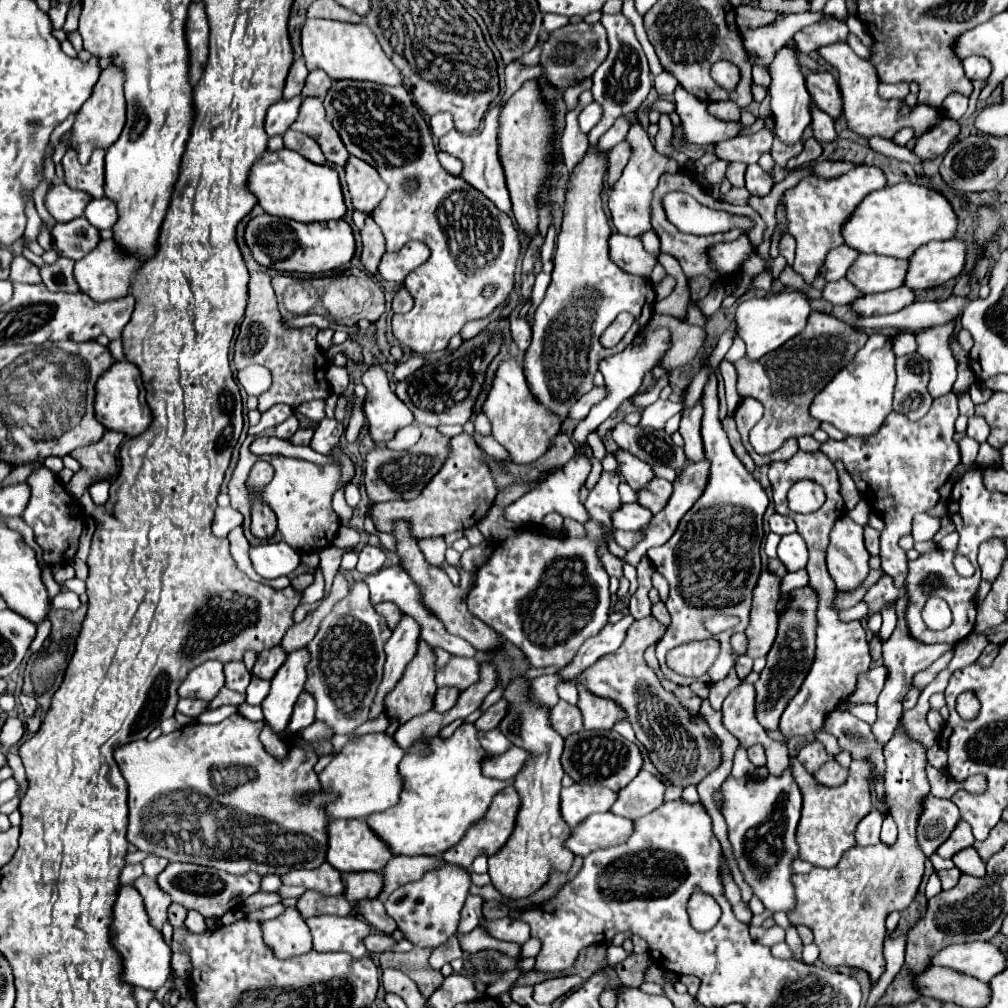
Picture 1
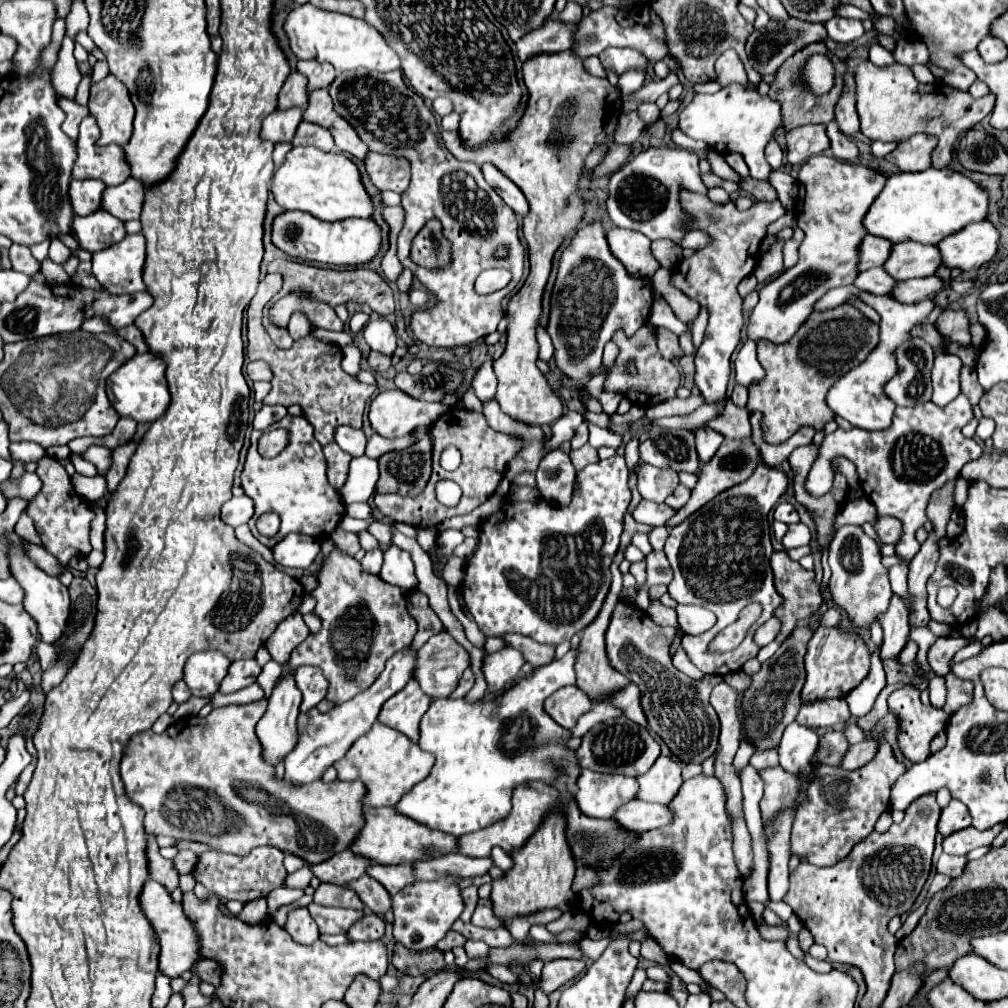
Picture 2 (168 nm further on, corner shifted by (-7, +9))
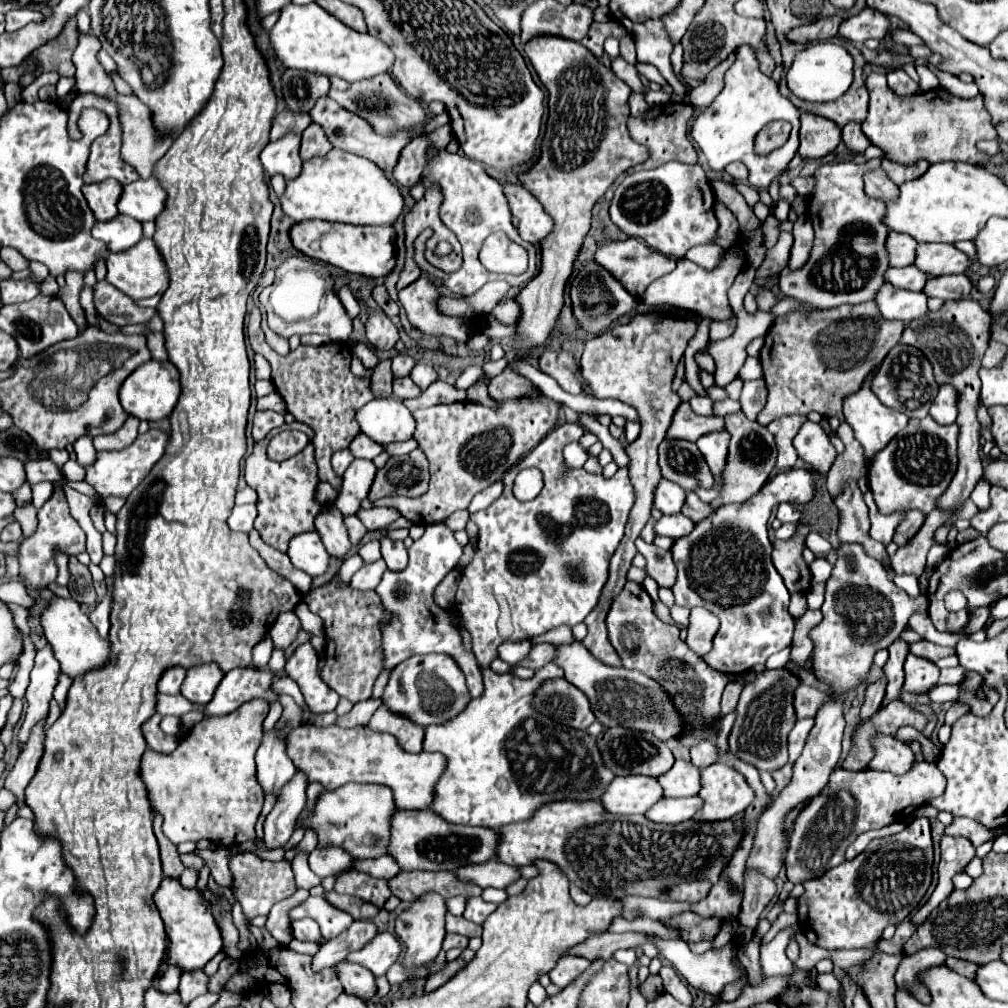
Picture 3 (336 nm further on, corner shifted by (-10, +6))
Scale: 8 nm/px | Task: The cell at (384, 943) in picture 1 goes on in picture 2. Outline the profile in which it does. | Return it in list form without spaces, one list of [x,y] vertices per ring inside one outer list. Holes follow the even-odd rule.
[[[368,913],[362,919],[358,919],[348,931],[346,931],[346,939],[348,943],[356,943],[356,941],[376,941],[382,939],[384,935],[384,919],[380,915]]]

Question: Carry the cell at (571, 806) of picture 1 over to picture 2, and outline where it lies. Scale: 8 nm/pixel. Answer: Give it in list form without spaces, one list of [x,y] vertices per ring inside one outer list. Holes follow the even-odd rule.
[[[584,769],[578,779],[576,803],[588,817],[610,819],[622,805],[636,799],[638,781],[624,775],[606,775]]]

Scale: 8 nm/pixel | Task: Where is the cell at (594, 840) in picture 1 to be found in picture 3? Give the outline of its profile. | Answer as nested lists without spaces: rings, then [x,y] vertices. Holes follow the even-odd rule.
[[[691,796],[691,798],[661,798],[651,810],[647,810],[647,820],[657,822],[657,824],[679,824],[689,820],[699,808],[701,808],[701,798]]]

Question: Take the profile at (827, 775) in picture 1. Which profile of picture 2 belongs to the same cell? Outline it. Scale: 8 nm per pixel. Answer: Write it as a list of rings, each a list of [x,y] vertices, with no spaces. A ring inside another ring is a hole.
[[[862,741],[858,745],[852,745],[848,749],[848,753],[844,755],[842,767],[848,769],[848,771],[858,769],[858,767],[870,763],[876,757],[876,753],[878,753],[878,743],[876,741]]]

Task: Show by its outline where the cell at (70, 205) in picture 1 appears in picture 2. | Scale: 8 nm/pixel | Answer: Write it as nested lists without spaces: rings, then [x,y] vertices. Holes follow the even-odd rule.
[[[84,179],[84,181],[70,181],[70,199],[72,199],[72,209],[76,215],[90,215],[96,209],[100,209],[102,201],[102,191],[106,185],[98,179]]]

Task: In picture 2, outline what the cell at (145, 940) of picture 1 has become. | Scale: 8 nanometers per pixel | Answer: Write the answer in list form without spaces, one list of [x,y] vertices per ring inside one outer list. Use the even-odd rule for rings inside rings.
[[[148,879],[140,895],[140,905],[160,939],[160,973],[168,977],[180,977],[182,973],[190,971],[200,959],[200,941],[194,923],[186,917],[182,909],[182,903],[174,903],[170,891],[164,885]]]

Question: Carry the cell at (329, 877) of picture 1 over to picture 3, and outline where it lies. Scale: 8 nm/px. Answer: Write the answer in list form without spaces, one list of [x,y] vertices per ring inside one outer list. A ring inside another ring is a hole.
[[[379,856],[379,858],[369,858],[369,860],[355,860],[351,868],[347,868],[345,872],[351,872],[351,870],[359,870],[375,878],[393,878],[401,868],[395,864],[391,856]]]

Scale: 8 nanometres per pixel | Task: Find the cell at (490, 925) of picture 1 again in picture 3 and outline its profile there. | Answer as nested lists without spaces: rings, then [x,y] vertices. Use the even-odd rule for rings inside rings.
[[[469,898],[467,902],[467,908],[463,912],[463,916],[475,924],[483,924],[485,918],[497,908],[497,904],[491,904],[491,902],[485,902],[483,898]]]

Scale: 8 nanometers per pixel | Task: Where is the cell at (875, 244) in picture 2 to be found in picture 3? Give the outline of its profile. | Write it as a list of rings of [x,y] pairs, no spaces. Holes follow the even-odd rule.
[[[889,232],[887,254],[889,254],[889,262],[893,268],[909,266],[915,258],[915,248],[917,248],[917,242],[911,236],[899,234],[899,232]]]

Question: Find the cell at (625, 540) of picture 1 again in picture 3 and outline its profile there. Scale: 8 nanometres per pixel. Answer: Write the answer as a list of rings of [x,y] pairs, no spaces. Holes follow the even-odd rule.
[[[637,314],[633,322],[625,326],[615,326],[613,330],[589,340],[585,344],[585,352],[581,356],[581,374],[589,382],[589,388],[593,390],[595,398],[615,398],[621,400],[629,406],[633,406],[639,412],[641,418],[641,436],[625,448],[629,456],[629,478],[635,488],[635,504],[629,514],[629,522],[625,528],[625,536],[615,550],[611,558],[611,568],[609,568],[609,580],[601,592],[599,604],[595,610],[585,618],[589,634],[583,640],[583,646],[591,650],[599,662],[607,666],[621,666],[619,656],[615,654],[615,648],[611,646],[607,638],[607,626],[605,626],[605,616],[607,610],[611,608],[611,598],[619,594],[625,586],[625,574],[631,568],[631,560],[637,554],[635,540],[639,538],[639,532],[651,518],[651,508],[653,508],[653,490],[661,478],[661,470],[657,464],[657,446],[665,440],[667,436],[667,426],[671,426],[671,418],[675,410],[679,408],[679,394],[673,392],[671,384],[675,378],[677,364],[687,348],[689,338],[695,334],[695,322],[693,320],[677,320],[677,318],[659,318],[659,316],[648,317]]]

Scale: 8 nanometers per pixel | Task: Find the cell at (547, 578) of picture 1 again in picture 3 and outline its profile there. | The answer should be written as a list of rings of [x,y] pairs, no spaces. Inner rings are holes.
[[[565,422],[561,426],[557,426],[555,430],[551,430],[551,434],[547,434],[547,438],[543,438],[543,442],[539,442],[539,446],[535,446],[535,450],[531,450],[531,454],[527,454],[527,458],[523,458],[521,462],[517,462],[515,466],[511,466],[511,470],[507,470],[507,474],[503,476],[503,482],[505,482],[505,490],[503,494],[485,510],[479,510],[475,514],[471,514],[471,520],[479,526],[479,540],[477,540],[477,552],[473,556],[473,560],[469,562],[469,566],[465,566],[463,574],[461,574],[461,580],[459,580],[459,590],[457,590],[457,596],[455,596],[455,608],[459,612],[459,620],[461,624],[471,632],[471,642],[473,642],[473,652],[475,652],[475,658],[481,666],[489,666],[489,662],[493,658],[497,658],[497,646],[505,640],[533,640],[535,636],[541,636],[557,626],[575,626],[575,624],[581,624],[585,620],[585,616],[595,608],[595,604],[599,602],[599,594],[607,582],[607,574],[609,574],[609,560],[611,560],[611,554],[615,554],[615,546],[619,546],[621,538],[623,538],[623,530],[625,530],[625,524],[627,524],[627,516],[629,516],[629,510],[633,506],[633,486],[629,482],[629,476],[627,476],[627,466],[621,466],[613,478],[605,478],[603,474],[591,474],[583,468],[577,468],[577,470],[569,470],[565,474],[565,466],[563,466],[563,449],[571,441],[578,441],[585,430],[583,426],[579,426],[579,422]],[[525,468],[539,468],[543,472],[543,490],[539,492],[537,498],[529,500],[529,502],[521,502],[513,496],[513,480],[515,476],[525,470]]]

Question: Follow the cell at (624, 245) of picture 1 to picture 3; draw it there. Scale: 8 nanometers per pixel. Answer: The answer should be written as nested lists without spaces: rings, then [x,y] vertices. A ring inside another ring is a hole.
[[[627,238],[627,240],[613,240],[603,244],[597,252],[595,252],[595,260],[605,266],[607,270],[611,270],[611,274],[615,278],[619,278],[619,282],[633,294],[633,296],[641,296],[643,290],[657,278],[661,278],[663,274],[675,270],[675,260],[667,258],[665,254],[659,254],[657,250],[651,250],[647,244],[643,244],[641,240],[635,238]]]

